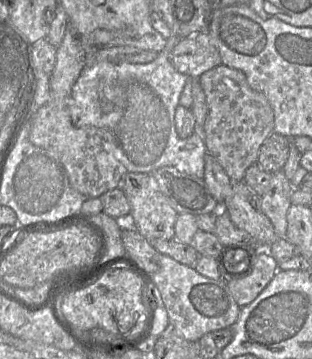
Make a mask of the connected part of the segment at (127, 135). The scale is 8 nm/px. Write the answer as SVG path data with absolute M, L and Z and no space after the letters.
M173 34L170 38L168 38L165 48L161 52L159 52L157 58L151 62L116 64L107 61L102 61L94 65L87 65L84 67L84 69L79 75L79 78L73 85L71 99L70 99L70 108L69 108L72 123L74 124L75 127L78 128L93 126L93 127L107 129L108 131L110 131L114 136L114 151L113 151L114 157L126 168L127 172L149 173L162 166L173 166L180 172L196 176L200 179L203 179L204 177L204 158L207 153L205 141L200 137L199 134L195 132L187 138L179 137L176 132L175 110L179 105L181 93L183 91L186 82L189 79L196 79L196 78L190 78L187 75L177 71L171 62L171 52L179 40L180 38L177 35Z

